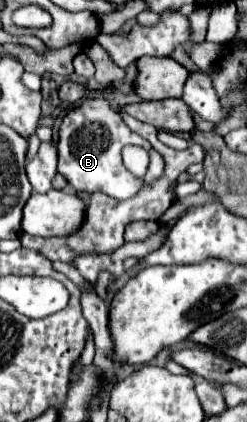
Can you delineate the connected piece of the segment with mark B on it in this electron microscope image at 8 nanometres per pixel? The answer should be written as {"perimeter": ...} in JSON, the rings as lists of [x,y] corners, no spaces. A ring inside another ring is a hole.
{"perimeter":[[[95,97],[85,99],[79,107],[71,109],[59,127],[59,165],[57,171],[67,179],[67,183],[77,193],[105,193],[115,199],[129,199],[141,189],[141,183],[151,183],[163,173],[163,157],[145,141],[141,135],[133,133],[121,119],[121,115],[109,105],[107,99]],[[125,145],[139,145],[149,153],[149,167],[143,179],[135,177],[125,169],[121,159],[121,149]]]}

